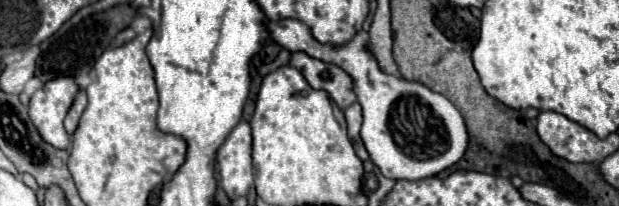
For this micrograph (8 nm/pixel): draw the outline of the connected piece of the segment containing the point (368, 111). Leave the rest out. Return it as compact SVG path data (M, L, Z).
M286 18L286 20L278 20L278 22L266 22L270 36L286 50L290 52L306 52L312 58L318 60L326 60L332 64L338 64L344 72L348 72L354 80L354 92L356 98L362 106L362 130L360 130L360 138L370 154L370 160L380 168L380 172L386 178L392 180L422 180L422 178L430 178L436 176L440 172L444 172L446 168L450 168L452 164L456 164L462 156L464 150L468 146L468 134L466 134L466 124L460 116L460 112L456 110L456 106L444 98L442 94L430 90L428 86L424 86L422 82L412 82L412 80L404 80L402 76L392 76L380 70L374 54L370 52L370 36L368 32L361 30L354 36L354 40L350 40L350 44L342 44L342 46L330 46L330 44L320 44L318 40L314 40L310 28L294 18Z

